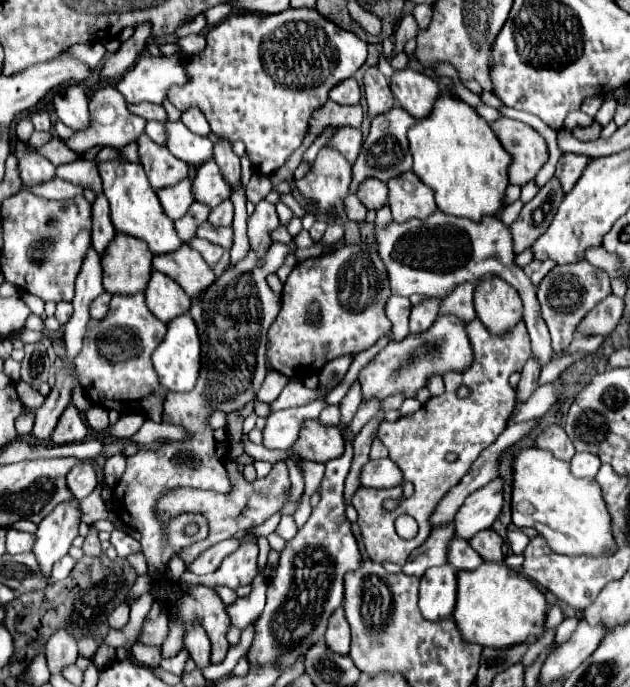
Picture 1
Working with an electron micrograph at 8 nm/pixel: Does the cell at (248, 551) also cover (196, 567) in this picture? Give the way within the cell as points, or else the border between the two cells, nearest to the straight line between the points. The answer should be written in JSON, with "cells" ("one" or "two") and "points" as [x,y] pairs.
{"cells":"two","points":[[188,571],[196,575],[214,572],[219,568],[221,562],[232,554],[232,551],[239,549],[240,543],[245,538]]}

